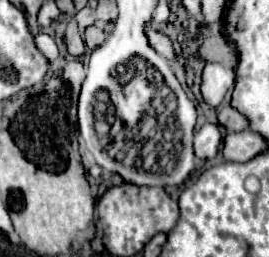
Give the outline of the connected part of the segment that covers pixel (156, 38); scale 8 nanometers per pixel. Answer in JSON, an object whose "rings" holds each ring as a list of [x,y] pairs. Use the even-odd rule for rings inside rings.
{"rings":[[[147,29],[147,37],[149,37],[149,43],[155,47],[157,53],[161,53],[169,61],[173,59],[175,51],[173,51],[173,45],[171,45],[171,41],[169,41],[167,35],[163,35],[163,33],[155,31],[155,29]]]}

